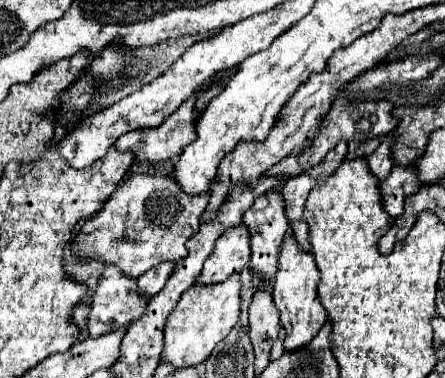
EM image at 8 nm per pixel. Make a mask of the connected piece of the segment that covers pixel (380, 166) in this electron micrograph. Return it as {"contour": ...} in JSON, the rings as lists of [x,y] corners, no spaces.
{"contour":[[[393,136],[383,138],[381,144],[379,144],[379,148],[367,158],[369,172],[371,172],[379,182],[383,182],[383,180],[389,176],[391,168],[393,168],[393,160],[391,160],[391,140],[393,140]]]}

